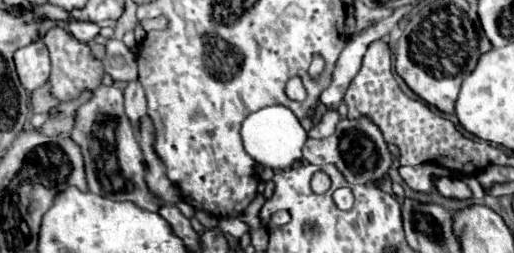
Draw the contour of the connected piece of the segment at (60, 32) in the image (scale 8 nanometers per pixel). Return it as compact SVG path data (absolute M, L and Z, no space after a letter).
M59 25L49 29L41 41L47 45L49 57L51 57L51 75L49 75L47 85L55 99L59 99L63 103L75 101L83 91L93 91L101 85L101 79L105 75L103 61L93 57L91 47L87 43L81 43L79 39L75 39L69 31L65 31Z

